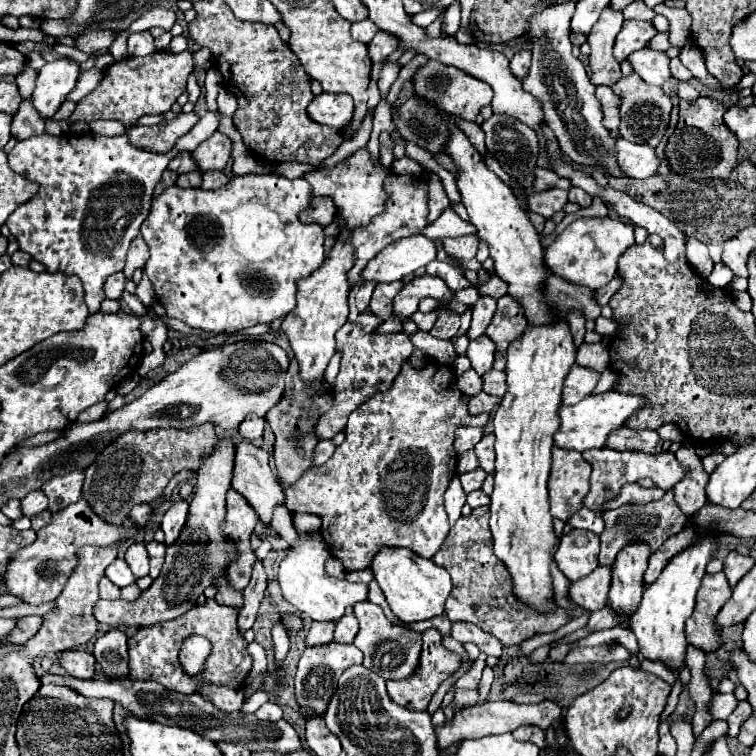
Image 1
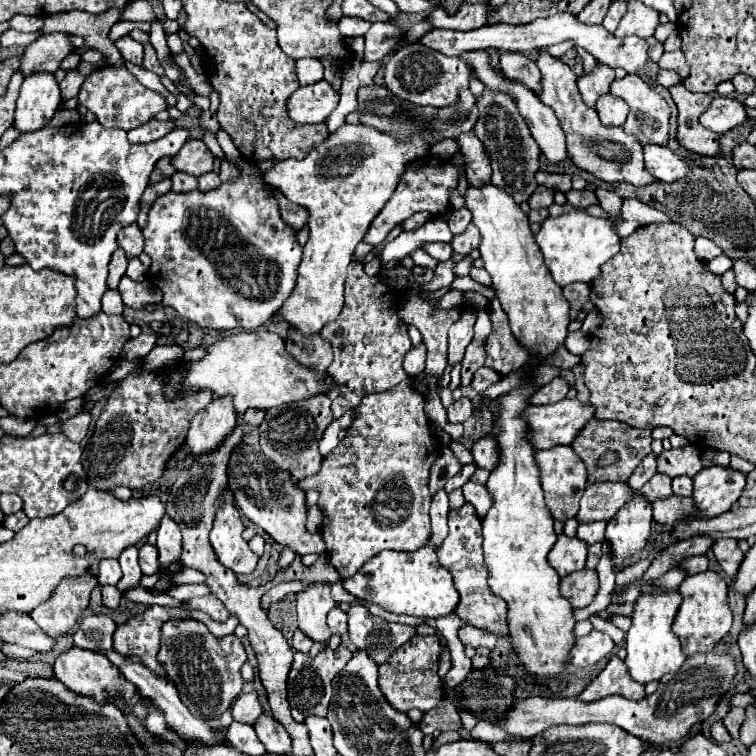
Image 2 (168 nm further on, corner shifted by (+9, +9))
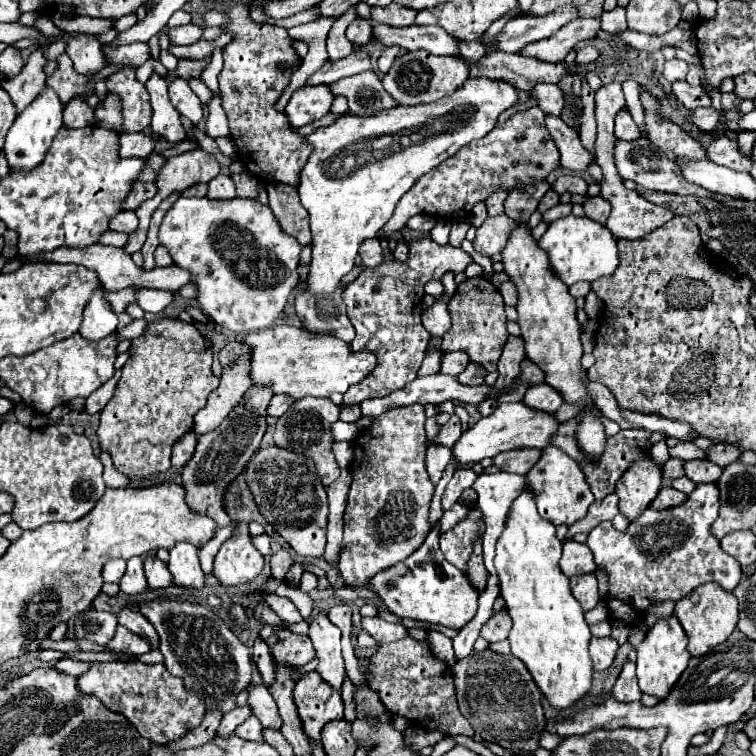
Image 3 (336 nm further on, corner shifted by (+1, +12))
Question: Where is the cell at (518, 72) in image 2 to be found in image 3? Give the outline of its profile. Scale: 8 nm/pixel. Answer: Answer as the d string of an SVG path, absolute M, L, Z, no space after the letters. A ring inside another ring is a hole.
M538 84L532 92L538 98L538 108L548 116L560 116L564 110L564 94L556 84Z

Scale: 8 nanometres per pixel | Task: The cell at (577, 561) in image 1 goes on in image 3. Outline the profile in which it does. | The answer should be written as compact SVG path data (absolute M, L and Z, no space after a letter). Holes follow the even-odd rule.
M566 540L564 542L564 552L560 558L560 570L566 576L578 576L578 574L590 574L596 570L596 564L592 560L592 552L586 544Z

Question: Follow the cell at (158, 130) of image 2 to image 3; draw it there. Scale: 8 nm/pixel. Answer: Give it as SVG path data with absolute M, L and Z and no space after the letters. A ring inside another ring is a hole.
M120 134L120 158L146 158L152 154L156 140L138 134Z

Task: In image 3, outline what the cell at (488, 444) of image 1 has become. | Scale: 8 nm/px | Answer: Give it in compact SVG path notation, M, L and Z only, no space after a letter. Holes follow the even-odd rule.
M522 448L522 450L508 450L494 456L494 466L498 466L504 472L514 474L528 474L528 470L540 460L542 450L538 448Z

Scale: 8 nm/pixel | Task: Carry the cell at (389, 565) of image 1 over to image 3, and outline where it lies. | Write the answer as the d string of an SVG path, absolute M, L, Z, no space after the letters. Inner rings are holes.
M436 526L424 544L408 556L408 560L394 564L388 572L380 572L368 588L372 588L388 606L388 610L400 618L420 620L428 624L440 624L452 630L462 630L478 610L478 590L470 584L470 580L452 566L438 548L440 528Z

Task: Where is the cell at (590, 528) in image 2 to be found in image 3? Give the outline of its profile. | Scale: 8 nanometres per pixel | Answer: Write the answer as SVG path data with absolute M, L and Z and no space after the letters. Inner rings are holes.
M696 484L694 492L690 492L680 506L666 508L666 510L646 508L636 520L632 520L628 524L628 528L624 532L618 532L612 526L612 522L598 524L590 532L586 544L594 554L596 566L600 570L604 570L608 576L608 600L620 600L622 604L626 604L630 608L630 610L610 612L608 614L610 620L620 620L620 622L632 626L642 618L642 614L646 612L648 606L652 606L656 602L664 602L664 600L678 602L684 596L688 596L692 590L696 590L698 586L708 584L708 582L716 582L726 592L732 592L738 586L738 582L742 578L740 564L720 548L718 540L710 532L710 526L718 518L718 508L720 508L720 496L716 492L716 484Z

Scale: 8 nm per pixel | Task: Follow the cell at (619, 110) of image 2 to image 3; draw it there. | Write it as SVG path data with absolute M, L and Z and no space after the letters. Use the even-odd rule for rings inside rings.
M626 108L620 110L618 116L616 116L616 138L618 140L628 140L628 142L634 142L634 140L640 138L640 130L634 124L634 120L630 118Z

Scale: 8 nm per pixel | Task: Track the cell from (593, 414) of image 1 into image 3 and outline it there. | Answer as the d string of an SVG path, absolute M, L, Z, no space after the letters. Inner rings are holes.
M522 402L500 404L496 408L496 412L480 418L472 428L468 428L458 438L458 442L452 446L454 464L458 468L462 468L466 464L476 464L476 462L482 462L484 458L494 458L498 452L506 452L506 450L514 450L514 448L540 448L540 450L544 450L548 446L548 438L552 436L552 432L556 432L558 426L560 424L556 422L554 414L536 412Z

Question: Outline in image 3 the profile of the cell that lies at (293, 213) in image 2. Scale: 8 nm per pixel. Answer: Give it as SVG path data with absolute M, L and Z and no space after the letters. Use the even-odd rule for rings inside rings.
M268 184L266 190L270 198L270 208L280 228L286 234L294 236L302 246L310 246L312 236L310 236L310 226L308 226L308 212L300 204L298 190L284 184Z

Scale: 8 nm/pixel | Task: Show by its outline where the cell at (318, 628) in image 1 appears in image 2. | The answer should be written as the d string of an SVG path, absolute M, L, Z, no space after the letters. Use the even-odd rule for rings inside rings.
M296 629L296 633L294 633L294 637L292 637L292 647L296 649L296 651L302 651L302 653L308 653L310 651L310 647L312 647L312 639L308 639L306 635L302 635L302 631L300 629Z

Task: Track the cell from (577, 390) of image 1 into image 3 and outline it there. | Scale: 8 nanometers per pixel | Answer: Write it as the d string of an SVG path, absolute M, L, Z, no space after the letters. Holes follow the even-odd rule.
M538 384L538 386L532 386L528 388L528 392L524 394L524 400L522 400L528 408L534 408L534 410L540 410L540 412L556 412L560 406L562 406L562 396L560 392L556 392L552 386L548 384Z

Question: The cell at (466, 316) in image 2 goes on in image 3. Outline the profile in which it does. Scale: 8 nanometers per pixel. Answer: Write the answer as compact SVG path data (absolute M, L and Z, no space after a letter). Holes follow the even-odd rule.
M446 352L442 354L442 360L440 360L440 374L446 374L446 376L458 376L466 364L468 364L468 354L466 352Z

